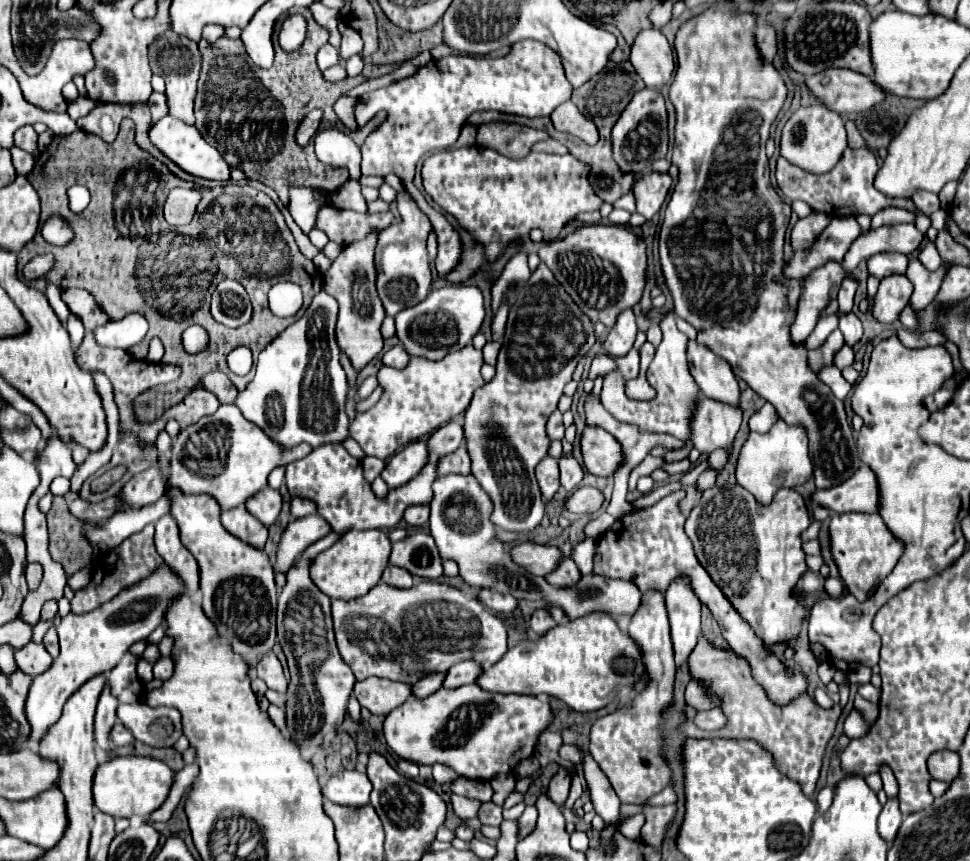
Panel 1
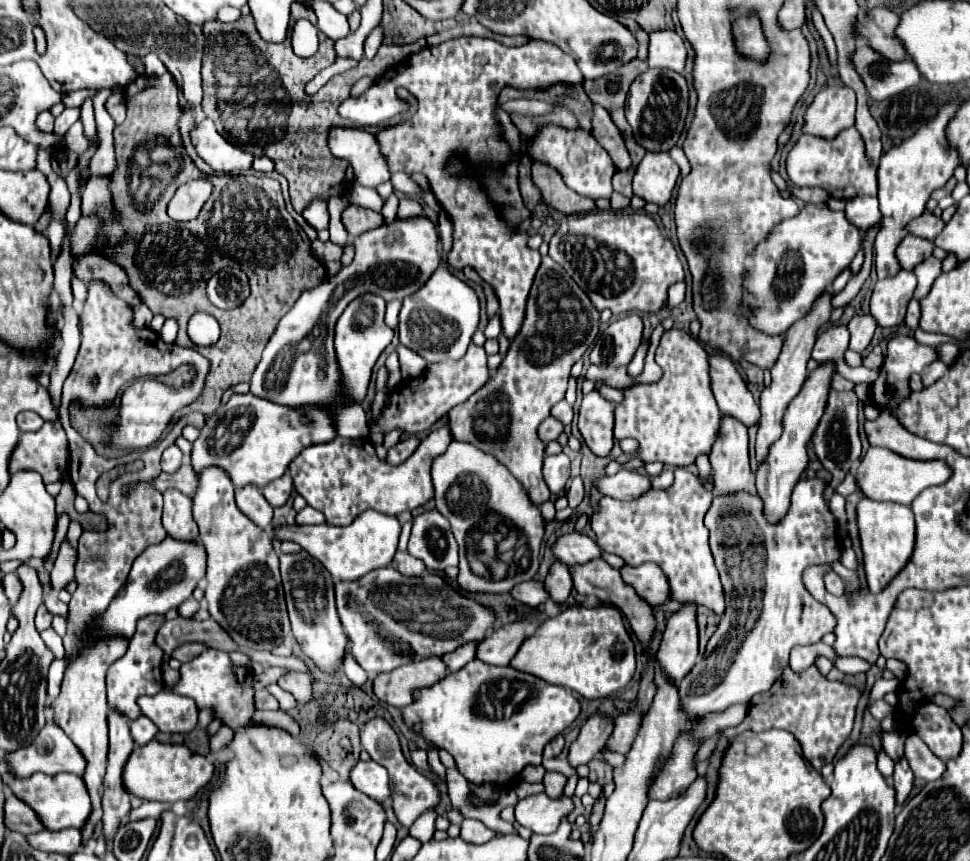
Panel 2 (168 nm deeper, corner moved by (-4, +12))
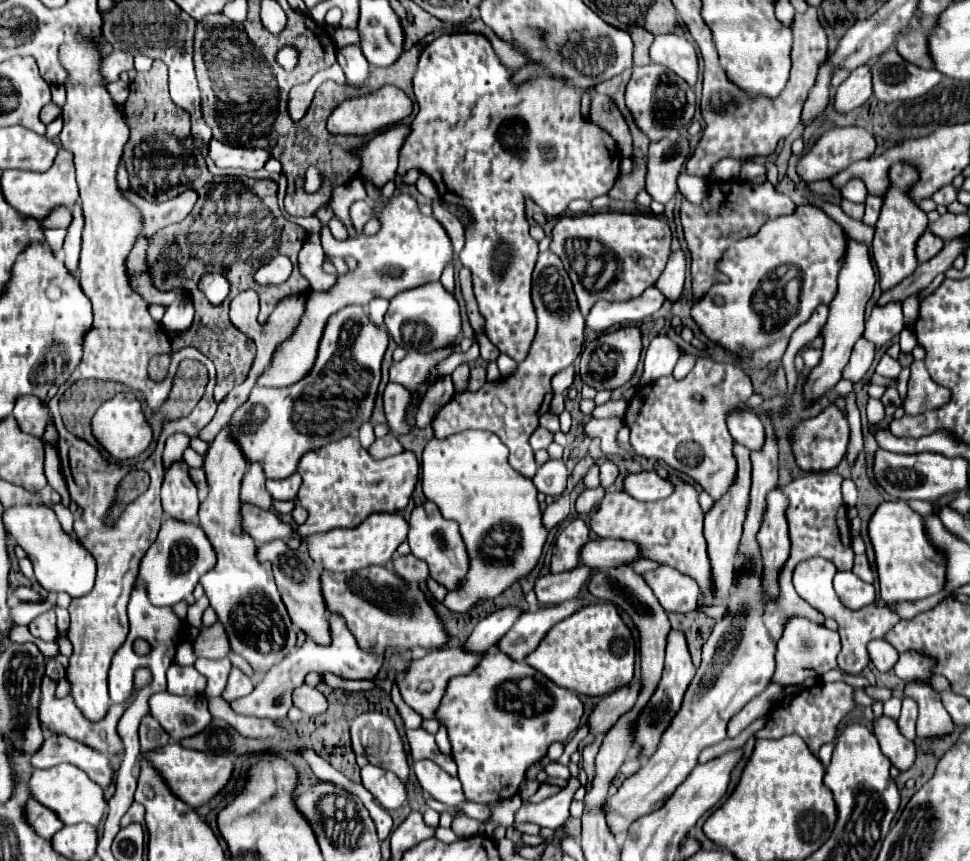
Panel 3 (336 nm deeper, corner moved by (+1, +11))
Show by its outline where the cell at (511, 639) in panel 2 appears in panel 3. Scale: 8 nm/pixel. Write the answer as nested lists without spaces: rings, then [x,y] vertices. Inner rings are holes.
[[[571,599],[559,605],[549,605],[549,607],[539,607],[537,611],[527,611],[519,619],[519,623],[515,623],[509,629],[507,637],[503,637],[497,645],[503,653],[511,653],[515,661],[523,661],[539,645],[539,641],[545,637],[545,633],[553,625],[571,617],[581,607],[583,607],[581,599]]]

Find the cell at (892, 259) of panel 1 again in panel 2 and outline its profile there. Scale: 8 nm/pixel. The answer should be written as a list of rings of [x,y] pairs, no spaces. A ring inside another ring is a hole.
[[[906,236],[896,248],[896,258],[902,268],[912,270],[916,264],[920,264],[920,260],[926,260],[928,256],[932,256],[932,248],[934,248],[934,242],[930,240]]]

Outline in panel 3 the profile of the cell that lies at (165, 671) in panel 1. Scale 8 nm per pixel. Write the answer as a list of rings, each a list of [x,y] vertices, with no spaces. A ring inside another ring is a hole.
[[[217,621],[211,627],[199,631],[195,639],[195,655],[205,659],[223,659],[229,653],[229,639],[225,627]]]

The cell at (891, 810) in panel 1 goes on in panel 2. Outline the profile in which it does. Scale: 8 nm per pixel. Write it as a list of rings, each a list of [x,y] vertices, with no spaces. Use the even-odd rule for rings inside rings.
[[[904,758],[904,760],[900,760],[900,762],[896,764],[896,768],[894,768],[896,806],[902,806],[902,804],[908,800],[908,796],[910,796],[910,792],[912,792],[912,780],[914,780],[914,774],[912,774],[906,758]]]

